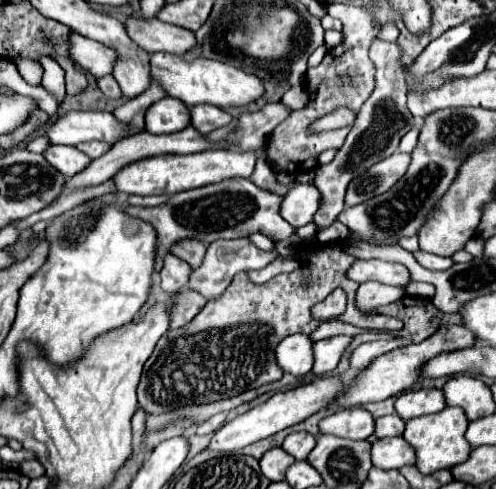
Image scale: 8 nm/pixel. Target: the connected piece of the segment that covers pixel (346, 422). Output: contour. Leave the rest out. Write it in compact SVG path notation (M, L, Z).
M341 408L319 422L321 434L367 440L373 434L373 416L365 408Z

